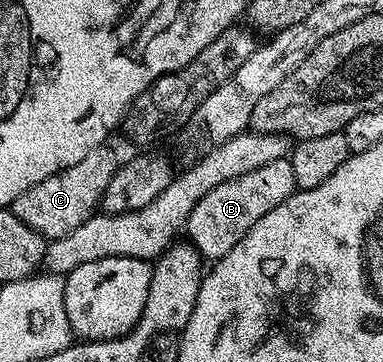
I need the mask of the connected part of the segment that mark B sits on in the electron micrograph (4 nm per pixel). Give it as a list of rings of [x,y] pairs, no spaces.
[[[290,159],[269,162],[269,166],[261,166],[261,170],[253,170],[249,174],[241,174],[241,178],[233,178],[229,182],[221,182],[199,202],[193,206],[193,214],[189,214],[185,229],[190,243],[195,245],[199,255],[208,261],[214,262],[219,257],[229,254],[245,234],[269,210],[273,210],[281,202],[285,202],[296,191],[295,179],[293,178],[293,166]]]

